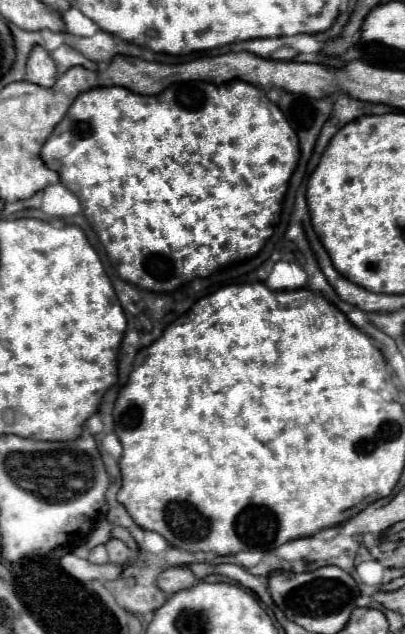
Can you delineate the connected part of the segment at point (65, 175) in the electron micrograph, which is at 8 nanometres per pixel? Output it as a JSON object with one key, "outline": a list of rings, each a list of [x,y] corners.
{"outline":[[[231,80],[221,86],[211,82],[183,82],[169,86],[157,96],[141,96],[121,86],[109,86],[83,92],[75,98],[65,118],[55,126],[53,134],[47,138],[41,150],[41,158],[51,170],[59,172],[61,182],[79,198],[87,220],[95,228],[119,276],[143,290],[161,294],[173,292],[179,286],[191,282],[193,278],[207,278],[217,268],[249,259],[265,246],[265,240],[273,234],[275,216],[281,214],[289,178],[299,160],[299,140],[295,136],[295,130],[287,124],[287,118],[283,116],[279,106],[273,104],[261,88],[243,80]]]}

